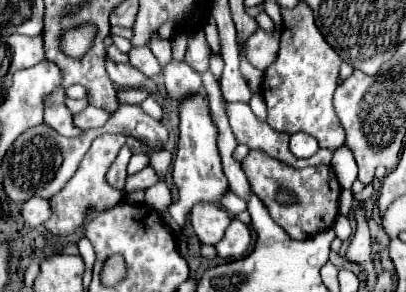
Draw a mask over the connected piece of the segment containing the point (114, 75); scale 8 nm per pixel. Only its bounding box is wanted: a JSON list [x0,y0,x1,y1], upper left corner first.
[105,57,147,89]

